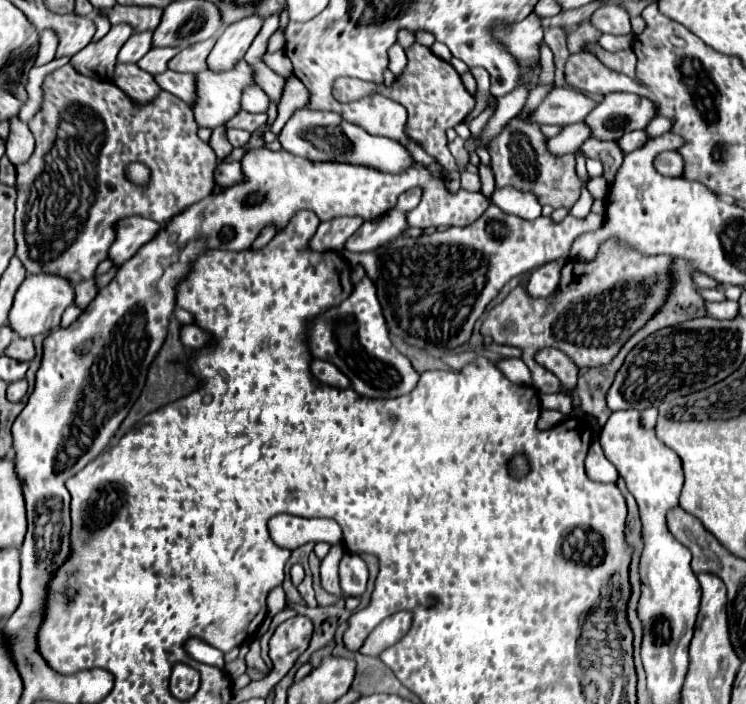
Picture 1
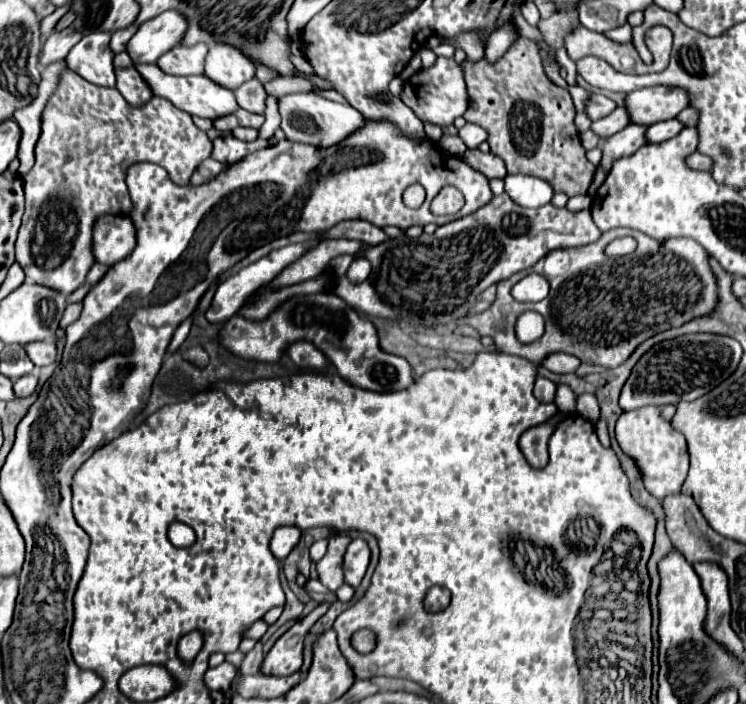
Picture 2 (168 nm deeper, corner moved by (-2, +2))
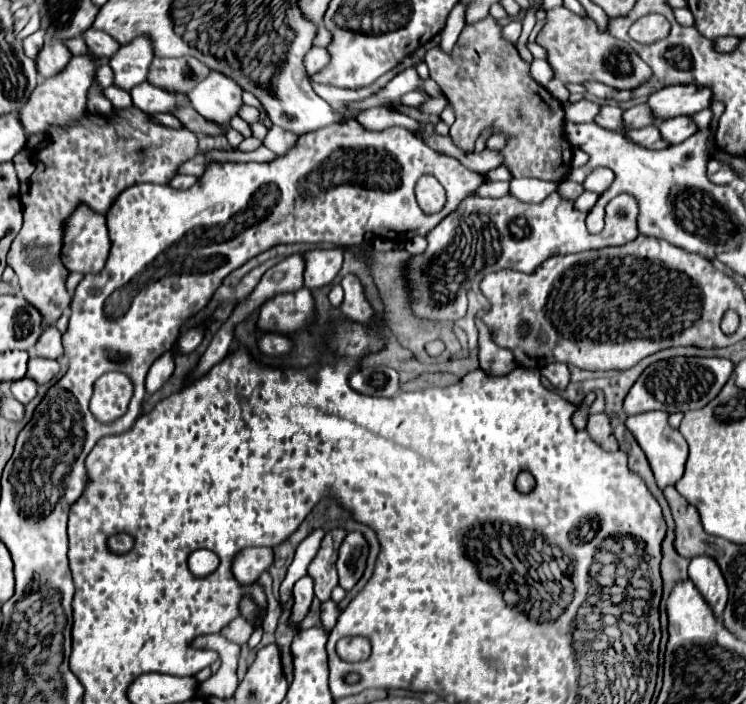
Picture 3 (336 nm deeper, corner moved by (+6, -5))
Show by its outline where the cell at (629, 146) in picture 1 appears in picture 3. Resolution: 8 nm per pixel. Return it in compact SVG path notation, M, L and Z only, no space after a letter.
M674 117L674 119L662 121L658 125L658 129L660 129L662 139L666 143L670 143L670 145L682 143L686 137L690 137L692 133L696 133L696 125L692 123L690 117Z

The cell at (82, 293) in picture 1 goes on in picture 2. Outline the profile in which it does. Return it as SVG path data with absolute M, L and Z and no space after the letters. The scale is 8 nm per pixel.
M80 302L78 304L70 304L70 306L66 306L66 310L64 310L64 316L62 316L62 320L60 320L60 328L66 328L68 324L72 324L78 316L80 316Z

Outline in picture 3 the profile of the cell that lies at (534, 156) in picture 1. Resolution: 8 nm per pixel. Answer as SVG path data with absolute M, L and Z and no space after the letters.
M492 17L466 25L452 55L444 55L440 47L434 47L424 61L430 77L454 107L456 121L450 127L450 137L458 149L470 153L482 131L492 129L508 137L500 153L512 177L536 177L554 183L562 183L568 177L572 145L564 135L566 115L562 103L532 79L530 63L518 55L512 43L500 37L500 27Z

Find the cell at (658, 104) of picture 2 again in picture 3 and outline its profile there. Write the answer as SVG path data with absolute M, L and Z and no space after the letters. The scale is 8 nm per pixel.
M670 85L654 91L646 105L650 105L650 111L658 121L664 121L710 107L710 95L710 89L700 85Z

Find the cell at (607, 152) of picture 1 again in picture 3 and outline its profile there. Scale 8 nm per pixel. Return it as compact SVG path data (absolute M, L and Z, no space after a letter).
M646 125L642 129L630 129L624 133L630 141L634 141L636 145L642 145L646 149L664 149L668 147L668 143L662 141L660 131L656 125Z

